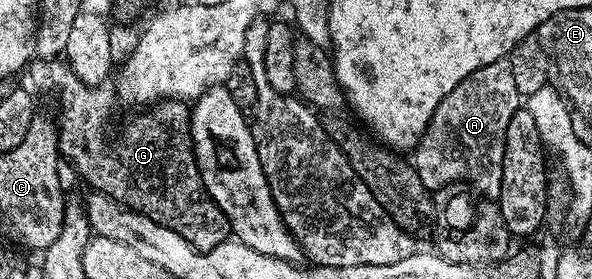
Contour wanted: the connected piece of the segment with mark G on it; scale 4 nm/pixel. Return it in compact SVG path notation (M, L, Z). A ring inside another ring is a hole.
M60 58L47 59L42 63L42 75L50 76L50 84L58 96L59 110L56 123L60 155L67 161L69 158L77 172L92 186L91 189L107 194L131 210L150 216L150 220L178 232L182 240L186 240L199 250L209 250L229 241L228 218L202 184L196 154L192 150L191 109L183 101L163 99L151 105L145 109L148 111L136 115L123 126L120 135L113 140L112 147L106 151L103 138L104 117L111 110L112 102L115 103L113 91L105 87L82 84L67 61Z

